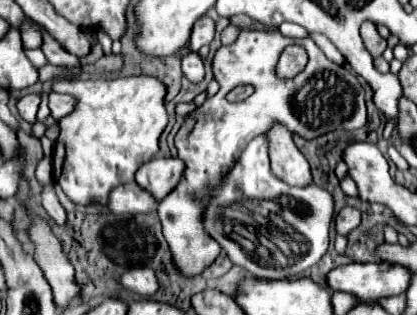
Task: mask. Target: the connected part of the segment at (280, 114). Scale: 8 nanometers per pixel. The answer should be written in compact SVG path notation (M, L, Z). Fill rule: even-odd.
M241 30L233 44L221 46L215 52L213 74L221 88L201 108L195 108L181 124L175 136L175 146L179 158L185 162L185 172L179 180L179 186L159 202L163 236L169 242L177 270L187 278L207 270L221 254L221 246L203 228L203 208L197 198L205 192L207 184L217 184L221 180L221 176L237 162L245 150L245 144L253 140L253 136L267 132L273 122L285 124L291 134L297 134L305 140L317 138L331 130L357 130L367 122L363 98L365 92L359 80L351 70L327 60L327 56L311 38L293 40L285 38L279 30ZM289 44L303 46L307 50L309 62L295 78L283 80L277 78L275 64L283 48ZM237 84L253 84L253 98L247 98L239 104L227 102L227 92Z

